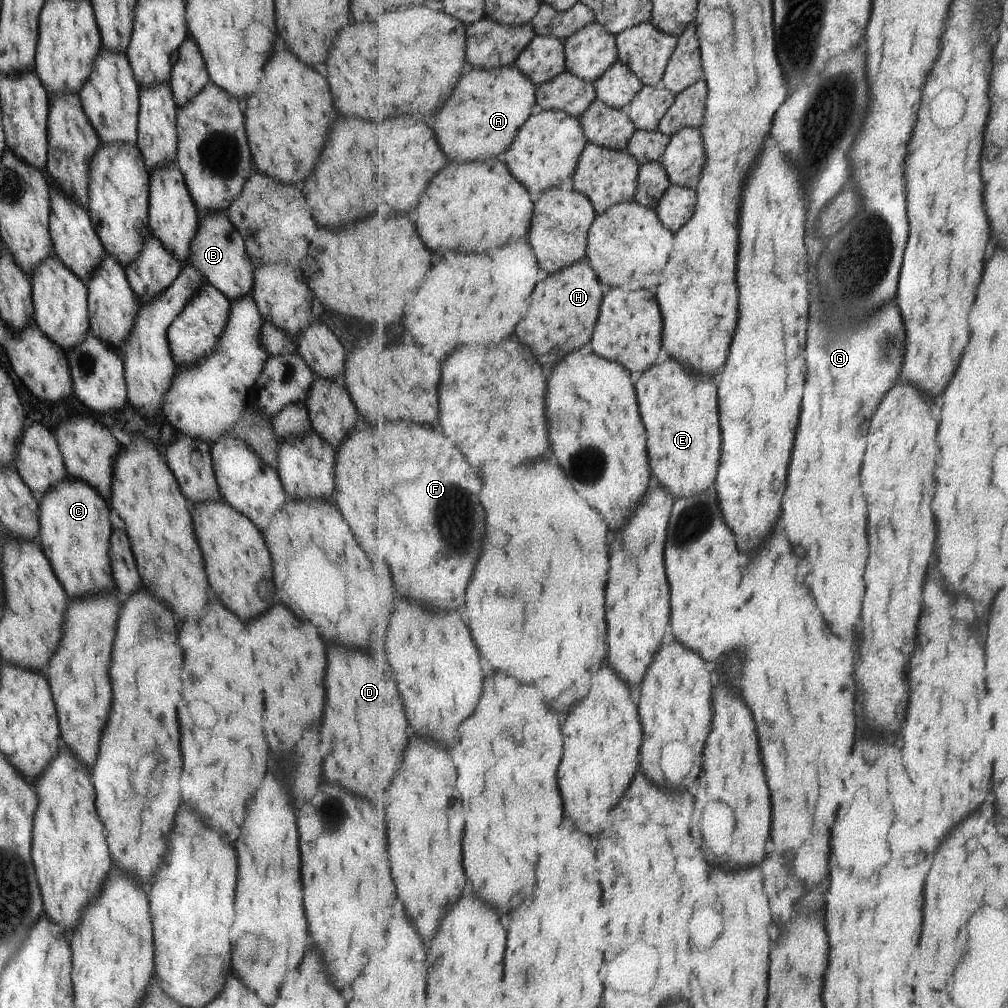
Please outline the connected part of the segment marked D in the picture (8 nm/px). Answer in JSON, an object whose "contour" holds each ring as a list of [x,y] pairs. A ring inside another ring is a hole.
{"contour":[[[329,646],[325,649],[325,712],[321,720],[321,736],[319,736],[319,752],[323,756],[323,776],[327,782],[345,788],[365,800],[377,798],[377,794],[387,794],[395,774],[401,770],[405,762],[405,750],[409,746],[409,722],[405,716],[405,708],[401,704],[401,694],[397,688],[397,680],[393,678],[391,666],[387,660],[369,658],[363,652],[349,652],[343,648]]]}

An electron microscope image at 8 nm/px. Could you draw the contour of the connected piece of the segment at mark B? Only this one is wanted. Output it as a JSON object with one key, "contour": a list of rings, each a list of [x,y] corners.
{"contour":[[[226,211],[207,212],[204,215],[197,213],[197,216],[199,227],[197,227],[196,235],[193,236],[190,242],[187,264],[191,265],[199,275],[203,276],[203,280],[207,284],[216,288],[230,301],[235,301],[243,295],[250,294],[251,285],[253,284],[252,272],[255,266],[253,266],[253,262],[247,256],[243,239],[237,229],[231,224]]]}

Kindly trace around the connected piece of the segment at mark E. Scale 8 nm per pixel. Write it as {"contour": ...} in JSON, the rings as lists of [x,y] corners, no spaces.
{"contour":[[[667,360],[661,366],[643,372],[637,382],[641,416],[649,432],[649,458],[653,474],[667,492],[677,498],[689,498],[715,484],[721,462],[721,426],[717,406],[717,386],[713,380],[697,378],[689,366]]]}

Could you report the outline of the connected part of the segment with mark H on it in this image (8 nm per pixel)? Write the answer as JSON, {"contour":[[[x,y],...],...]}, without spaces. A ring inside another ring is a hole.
{"contour":[[[579,262],[563,272],[548,275],[549,278],[537,286],[533,292],[533,306],[525,316],[525,324],[517,326],[517,336],[537,352],[537,360],[543,366],[559,364],[557,356],[569,356],[575,350],[581,350],[591,342],[591,334],[595,330],[601,302],[607,290],[599,282],[595,269],[587,262]]]}

